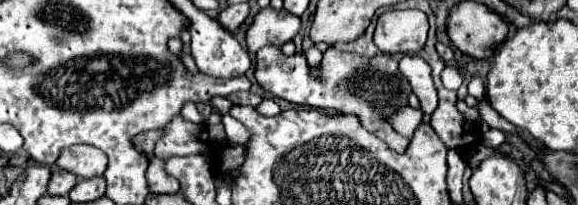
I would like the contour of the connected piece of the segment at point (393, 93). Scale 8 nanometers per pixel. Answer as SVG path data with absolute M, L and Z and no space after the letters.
M374 21L358 41L328 47L318 67L318 77L312 75L312 69L306 63L304 55L284 57L276 47L262 47L256 53L256 81L262 85L264 91L290 103L300 103L316 109L334 109L340 115L356 115L362 127L386 141L394 151L404 153L408 147L408 139L392 129L388 117L394 115L400 107L408 105L410 85L398 69L398 61L402 59L402 55L380 53L380 49L376 49L376 45L372 43L372 33Z

